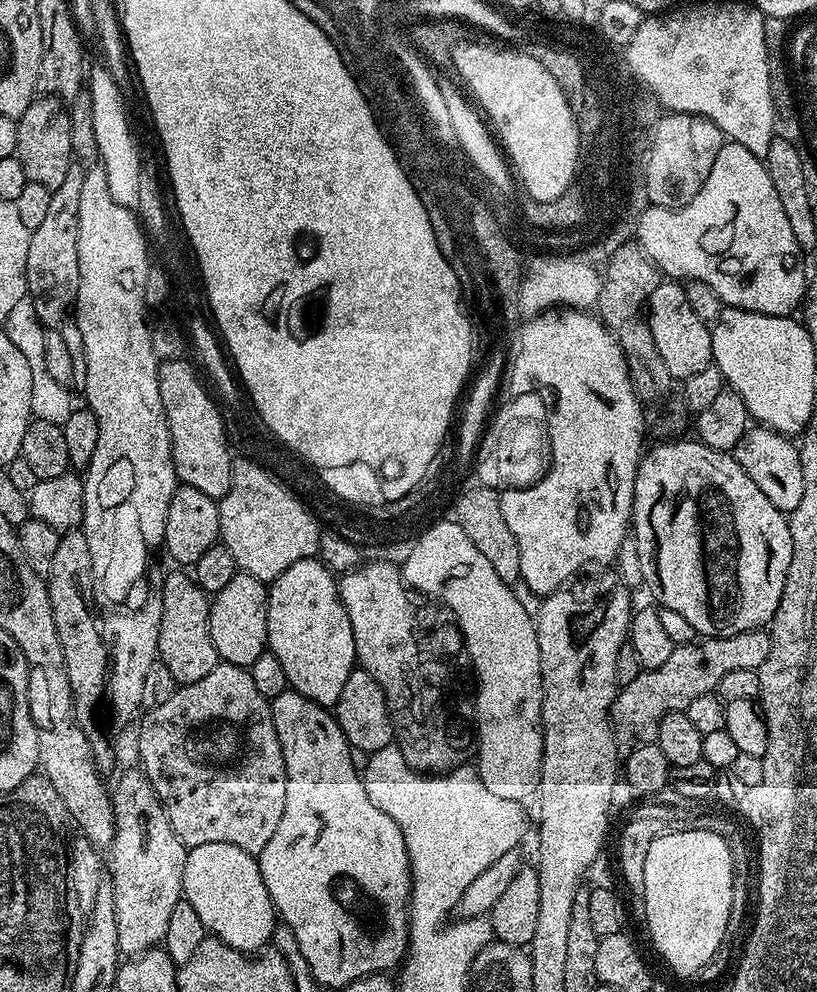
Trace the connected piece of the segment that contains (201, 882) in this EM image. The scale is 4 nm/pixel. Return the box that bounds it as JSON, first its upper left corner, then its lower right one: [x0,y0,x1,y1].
[182,842,278,953]

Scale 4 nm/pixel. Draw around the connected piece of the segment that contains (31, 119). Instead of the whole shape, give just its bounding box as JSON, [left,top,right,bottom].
[15,94,74,189]

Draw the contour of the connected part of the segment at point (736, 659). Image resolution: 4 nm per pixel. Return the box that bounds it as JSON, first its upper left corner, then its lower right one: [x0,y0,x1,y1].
[612,629,771,750]

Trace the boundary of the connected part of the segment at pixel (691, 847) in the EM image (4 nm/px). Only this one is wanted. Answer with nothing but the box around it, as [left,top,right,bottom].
[644,826,734,970]

